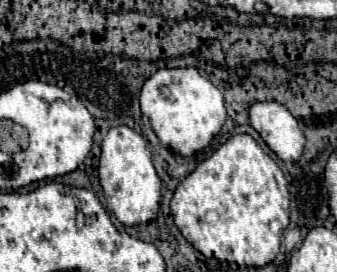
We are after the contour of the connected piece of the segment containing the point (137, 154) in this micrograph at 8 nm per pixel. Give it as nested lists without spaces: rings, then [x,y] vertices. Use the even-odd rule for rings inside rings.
[[[128,126],[110,128],[102,140],[102,154],[98,164],[98,178],[104,190],[106,206],[124,226],[150,222],[160,208],[160,178],[150,160],[144,138]]]

